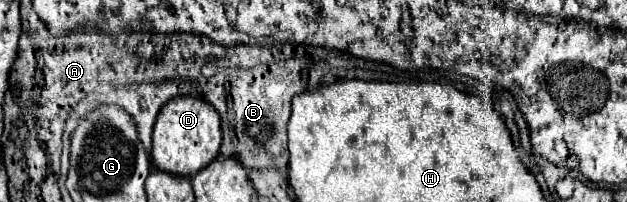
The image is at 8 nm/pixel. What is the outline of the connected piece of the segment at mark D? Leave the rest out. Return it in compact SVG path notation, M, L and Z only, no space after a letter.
M182 95L166 103L166 107L162 107L162 115L156 119L152 133L152 165L160 171L168 171L170 175L196 175L218 157L220 141L222 131L218 113L204 99Z

